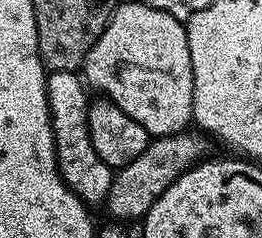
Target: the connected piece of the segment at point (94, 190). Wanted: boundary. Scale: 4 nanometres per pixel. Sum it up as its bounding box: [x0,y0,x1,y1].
[46,69,112,207]

